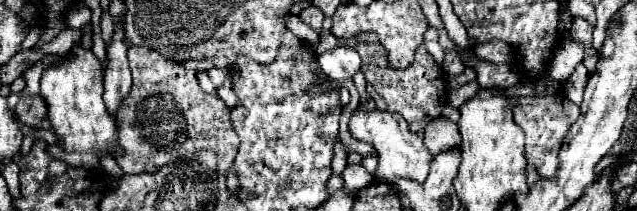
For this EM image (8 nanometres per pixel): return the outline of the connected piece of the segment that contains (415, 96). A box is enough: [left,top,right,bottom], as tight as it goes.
[335,33,447,133]

